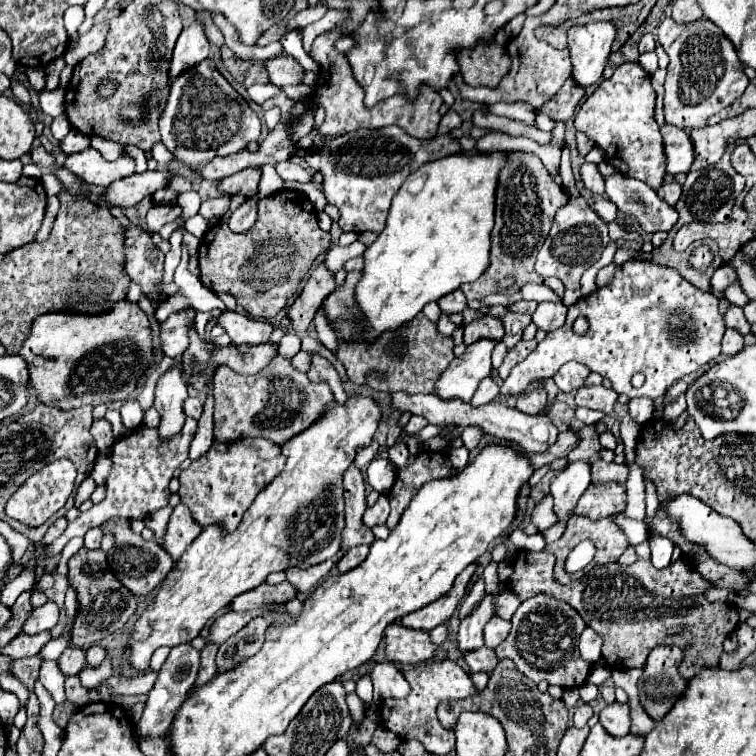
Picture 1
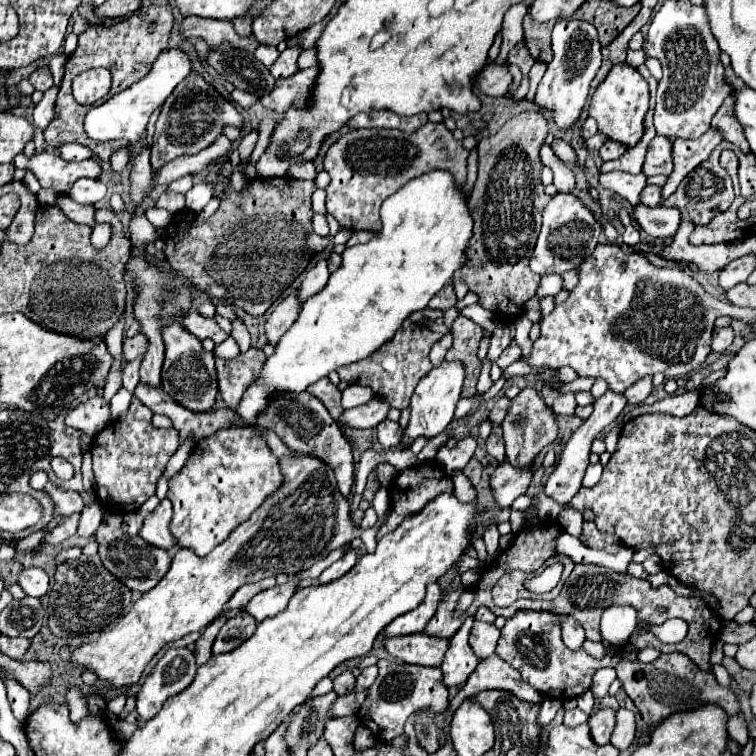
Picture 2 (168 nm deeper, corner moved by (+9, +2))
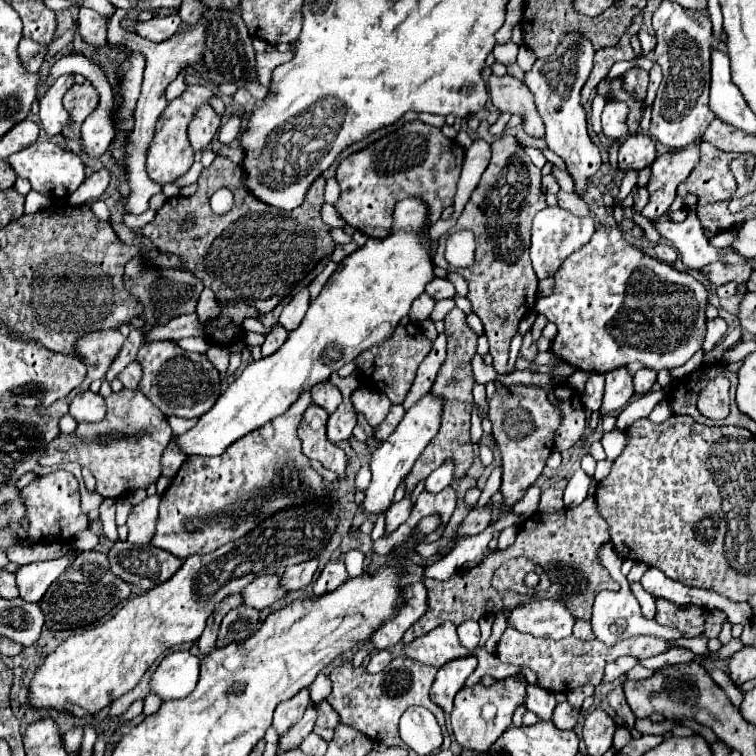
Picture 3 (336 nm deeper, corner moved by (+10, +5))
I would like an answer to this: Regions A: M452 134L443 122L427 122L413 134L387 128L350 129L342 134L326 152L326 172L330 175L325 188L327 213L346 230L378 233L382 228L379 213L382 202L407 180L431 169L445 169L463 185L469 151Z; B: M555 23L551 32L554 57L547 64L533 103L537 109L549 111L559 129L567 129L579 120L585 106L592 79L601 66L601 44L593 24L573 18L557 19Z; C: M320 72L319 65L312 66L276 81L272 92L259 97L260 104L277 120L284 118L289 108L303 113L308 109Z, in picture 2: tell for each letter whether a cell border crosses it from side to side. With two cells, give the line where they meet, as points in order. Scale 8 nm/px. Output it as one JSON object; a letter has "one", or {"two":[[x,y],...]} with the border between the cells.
{"A":"one","B":"one","C":"one"}

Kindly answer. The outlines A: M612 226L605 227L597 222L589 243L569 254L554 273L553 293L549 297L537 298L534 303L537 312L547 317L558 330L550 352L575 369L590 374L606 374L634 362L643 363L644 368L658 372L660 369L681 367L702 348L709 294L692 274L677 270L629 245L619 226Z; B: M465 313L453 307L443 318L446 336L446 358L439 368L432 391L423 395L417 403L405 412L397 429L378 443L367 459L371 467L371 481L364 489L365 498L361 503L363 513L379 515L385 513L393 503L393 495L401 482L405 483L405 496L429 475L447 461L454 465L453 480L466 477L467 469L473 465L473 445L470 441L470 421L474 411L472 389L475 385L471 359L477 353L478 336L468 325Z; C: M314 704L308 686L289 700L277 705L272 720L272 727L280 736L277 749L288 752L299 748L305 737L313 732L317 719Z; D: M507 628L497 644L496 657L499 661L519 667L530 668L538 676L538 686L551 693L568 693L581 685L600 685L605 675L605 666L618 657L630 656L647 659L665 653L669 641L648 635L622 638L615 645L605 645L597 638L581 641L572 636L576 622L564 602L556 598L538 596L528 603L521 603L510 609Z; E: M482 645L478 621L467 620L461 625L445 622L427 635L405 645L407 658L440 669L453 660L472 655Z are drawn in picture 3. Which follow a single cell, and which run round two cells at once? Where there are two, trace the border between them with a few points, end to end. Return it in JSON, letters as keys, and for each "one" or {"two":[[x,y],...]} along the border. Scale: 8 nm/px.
{"A":"one","B":{"two":[[431,391],[442,401],[439,428],[404,480]]},"C":{"two":[[311,701],[305,708],[302,716],[280,736]]},"D":{"two":[[507,627],[539,637],[560,639],[571,636]]},"E":{"two":[[456,626],[458,640],[472,652]]}}

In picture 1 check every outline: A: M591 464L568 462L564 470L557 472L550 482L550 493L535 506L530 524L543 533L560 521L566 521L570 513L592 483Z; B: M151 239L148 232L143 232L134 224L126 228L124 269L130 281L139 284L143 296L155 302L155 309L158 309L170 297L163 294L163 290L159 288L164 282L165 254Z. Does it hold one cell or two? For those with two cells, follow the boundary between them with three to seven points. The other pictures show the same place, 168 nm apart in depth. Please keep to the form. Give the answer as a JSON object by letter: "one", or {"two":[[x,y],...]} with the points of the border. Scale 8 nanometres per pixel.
{"A":{"two":[[549,494],[553,500],[553,510],[559,519]]},"B":"one"}

